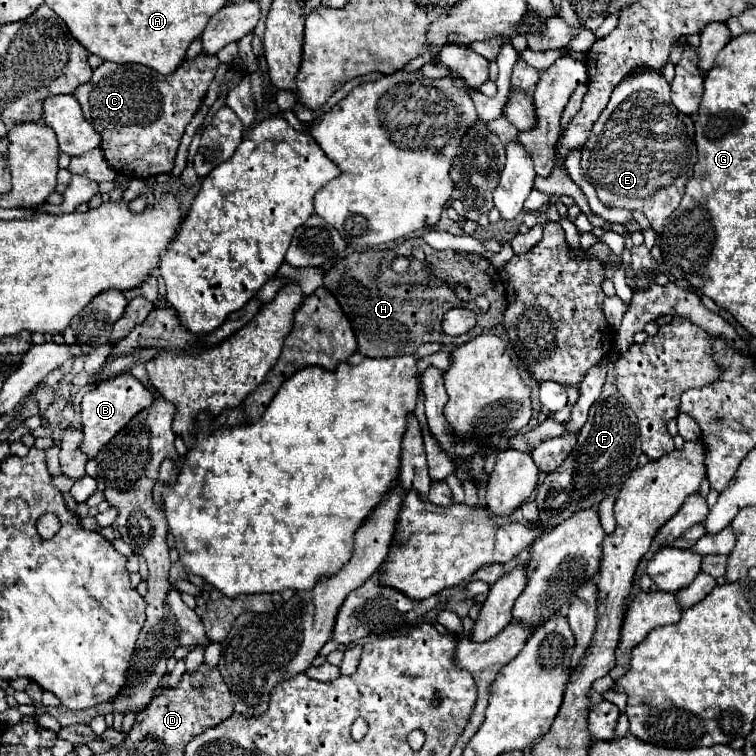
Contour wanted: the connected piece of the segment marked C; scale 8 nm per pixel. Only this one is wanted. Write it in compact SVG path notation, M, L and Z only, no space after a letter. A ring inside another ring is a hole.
M200 53L196 59L184 61L174 73L160 75L144 65L104 61L94 69L92 79L76 89L74 97L88 123L102 137L100 149L118 175L128 179L148 179L168 173L174 167L184 129L202 105L218 63L216 55ZM208 63L214 63L214 69L208 67Z

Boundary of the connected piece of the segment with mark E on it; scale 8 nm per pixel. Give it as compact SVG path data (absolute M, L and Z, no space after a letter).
M636 69L632 77L626 77L614 91L612 97L600 113L592 133L582 149L582 171L588 177L588 183L596 189L598 199L614 209L642 211L650 221L656 233L662 233L664 221L674 213L680 205L688 179L692 177L692 167L696 165L698 151L694 143L694 123L686 113L680 113L670 101L670 85L660 71L654 69Z

